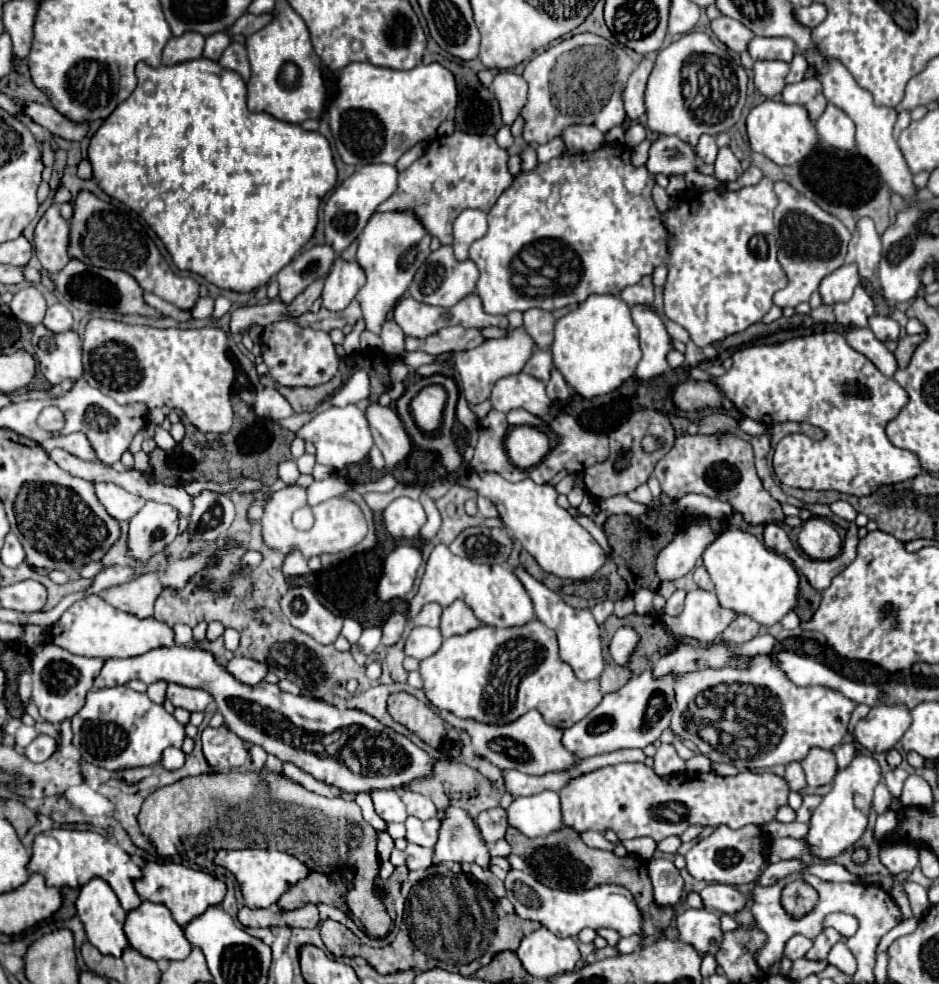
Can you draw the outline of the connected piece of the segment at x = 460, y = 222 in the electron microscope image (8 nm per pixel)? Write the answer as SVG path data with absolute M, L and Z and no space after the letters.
M465 209L453 223L453 251L459 261L467 259L467 249L475 239L481 239L487 233L487 215L479 209Z

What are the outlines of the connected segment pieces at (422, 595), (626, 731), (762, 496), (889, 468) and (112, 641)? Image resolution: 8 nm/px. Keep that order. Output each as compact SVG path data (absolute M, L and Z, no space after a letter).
M437 545L427 561L421 587L409 603L407 617L413 619L419 613L419 609L429 601L437 601L439 605L447 607L455 599L463 599L485 625L515 627L535 619L531 597L507 565L477 565L469 559L453 555L447 545Z
M645 669L639 677L629 679L621 689L603 697L603 701L573 727L565 729L563 745L575 751L579 757L603 755L617 749L643 749L659 739L659 735L669 727L675 709L675 693L671 675L655 679L651 669Z
M677 435L675 447L657 463L653 475L659 479L661 489L673 501L687 493L701 493L719 501L727 501L739 511L747 523L783 523L785 515L779 501L775 501L763 487L755 473L753 449L743 439L703 439L703 435Z
M829 331L789 339L779 345L753 345L733 353L731 359L731 369L721 377L713 377L711 381L729 401L735 403L741 413L745 413L745 417L759 423L803 421L825 431L823 441L813 441L803 433L787 435L779 441L773 453L773 471L783 485L815 491L833 489L863 497L875 491L879 485L913 479L923 471L915 453L895 447L885 435L887 423L895 419L897 413L907 405L907 391L893 377L885 377L865 355L849 347L843 335Z
M89 595L87 599L81 599L75 605L71 605L61 615L57 625L51 627L49 631L49 641L59 643L59 647L75 655L109 659L109 657L137 657L157 647L173 647L175 633L167 623L157 621L155 617L137 619L131 613L123 613L111 607L109 603L103 603L99 595Z

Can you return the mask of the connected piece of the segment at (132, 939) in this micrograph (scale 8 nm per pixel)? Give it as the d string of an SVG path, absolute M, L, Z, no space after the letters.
M141 901L139 907L131 909L125 919L125 935L129 939L129 945L137 949L141 955L149 959L169 959L169 961L179 961L185 959L191 953L191 945L183 935L183 929L175 923L171 917L171 911L161 905L161 903L151 903L151 901Z

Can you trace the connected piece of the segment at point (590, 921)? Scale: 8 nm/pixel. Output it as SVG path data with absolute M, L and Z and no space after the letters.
M511 869L505 877L507 899L513 903L515 913L523 919L539 921L557 937L575 937L581 929L615 929L621 937L629 937L633 933L641 933L641 913L633 903L631 893L619 885L597 885L583 893L569 893L559 889L549 889L539 883L533 875L525 871Z

